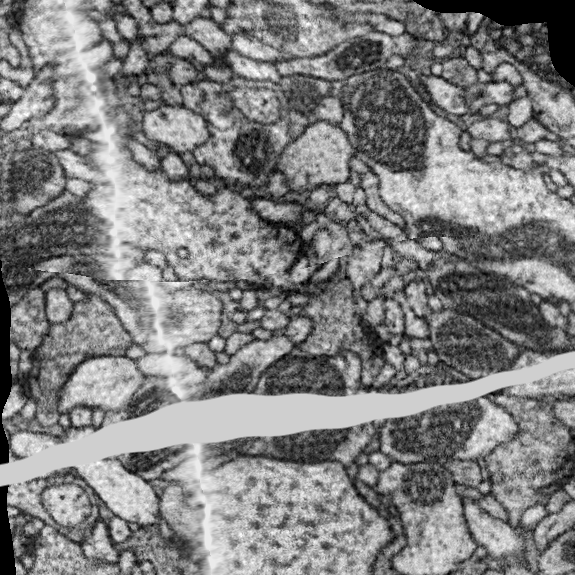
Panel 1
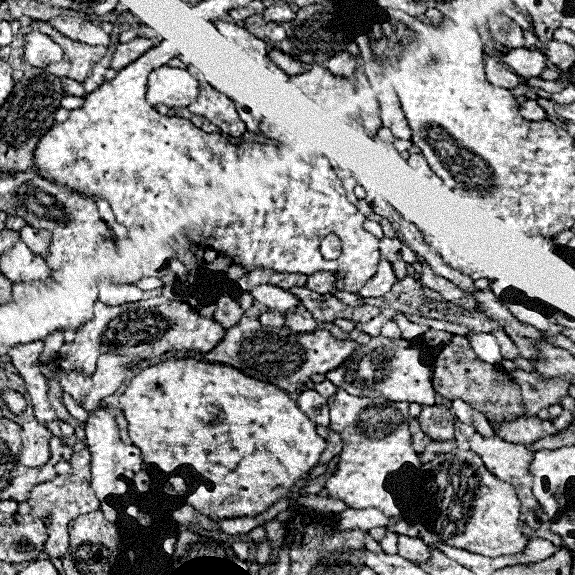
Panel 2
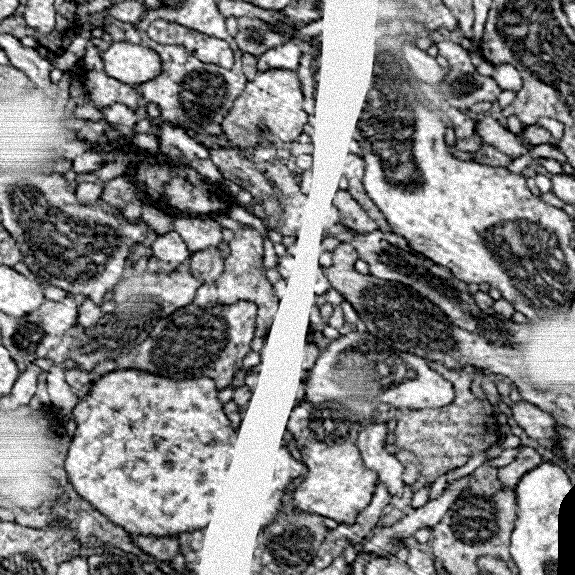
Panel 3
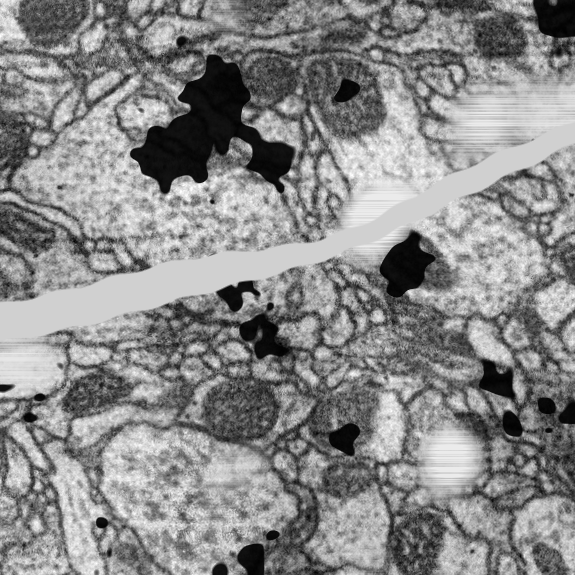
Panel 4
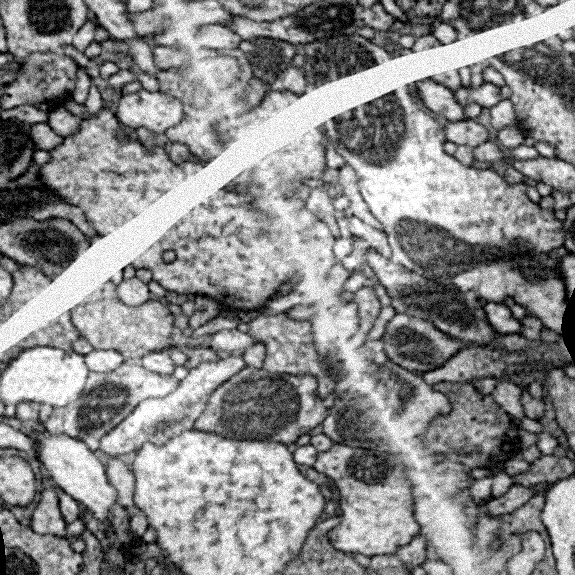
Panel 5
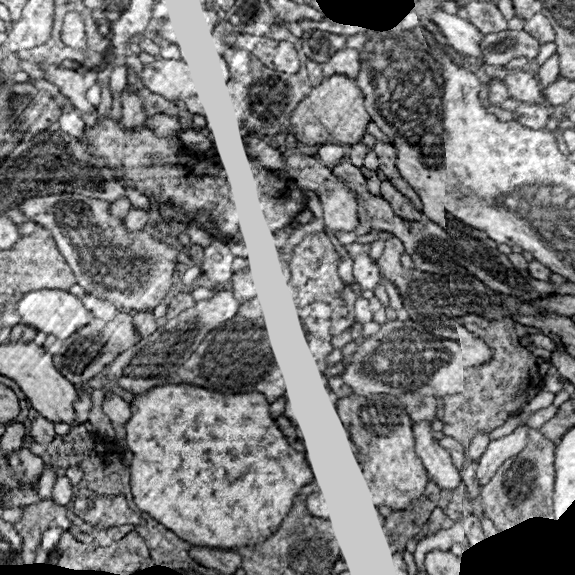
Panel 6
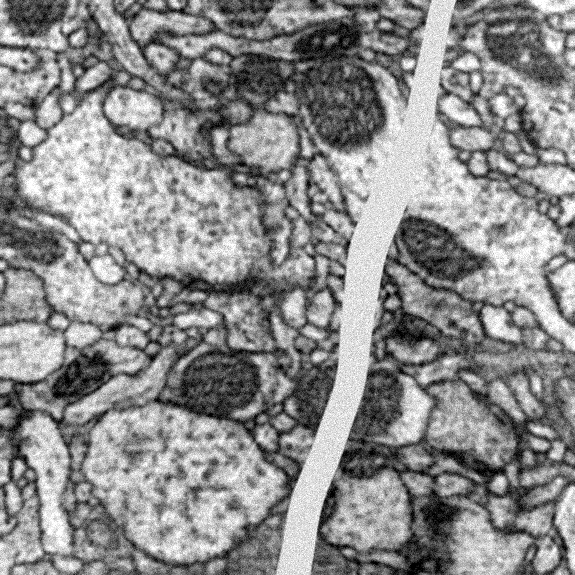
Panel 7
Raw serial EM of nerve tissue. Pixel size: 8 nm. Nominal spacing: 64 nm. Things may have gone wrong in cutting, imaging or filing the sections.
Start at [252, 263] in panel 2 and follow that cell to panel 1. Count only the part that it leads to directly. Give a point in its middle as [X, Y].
[229, 247]

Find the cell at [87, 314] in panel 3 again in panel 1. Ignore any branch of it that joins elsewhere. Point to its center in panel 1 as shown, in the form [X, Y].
[205, 357]

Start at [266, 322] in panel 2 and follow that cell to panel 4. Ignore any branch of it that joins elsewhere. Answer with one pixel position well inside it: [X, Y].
[237, 371]

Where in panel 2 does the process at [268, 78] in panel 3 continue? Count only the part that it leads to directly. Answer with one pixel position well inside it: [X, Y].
[319, 94]

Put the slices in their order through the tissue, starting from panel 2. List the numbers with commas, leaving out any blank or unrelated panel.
2, 4, 7, 5, 1, 6, 3

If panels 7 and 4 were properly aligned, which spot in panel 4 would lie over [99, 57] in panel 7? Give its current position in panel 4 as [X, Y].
[114, 65]

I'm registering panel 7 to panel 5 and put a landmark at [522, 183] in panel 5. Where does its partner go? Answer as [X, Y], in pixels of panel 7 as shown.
[531, 196]

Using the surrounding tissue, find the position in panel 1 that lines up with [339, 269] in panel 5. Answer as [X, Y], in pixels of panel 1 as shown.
[389, 262]

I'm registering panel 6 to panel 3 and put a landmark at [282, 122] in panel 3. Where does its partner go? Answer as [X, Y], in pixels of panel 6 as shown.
[347, 124]

